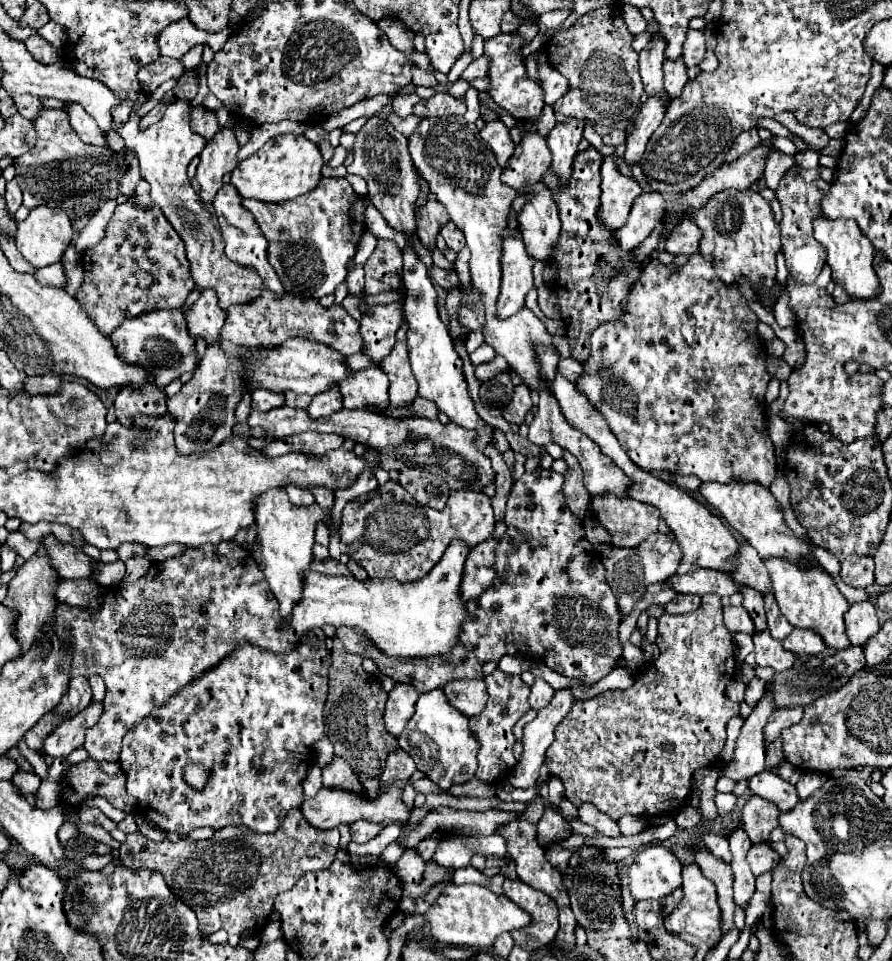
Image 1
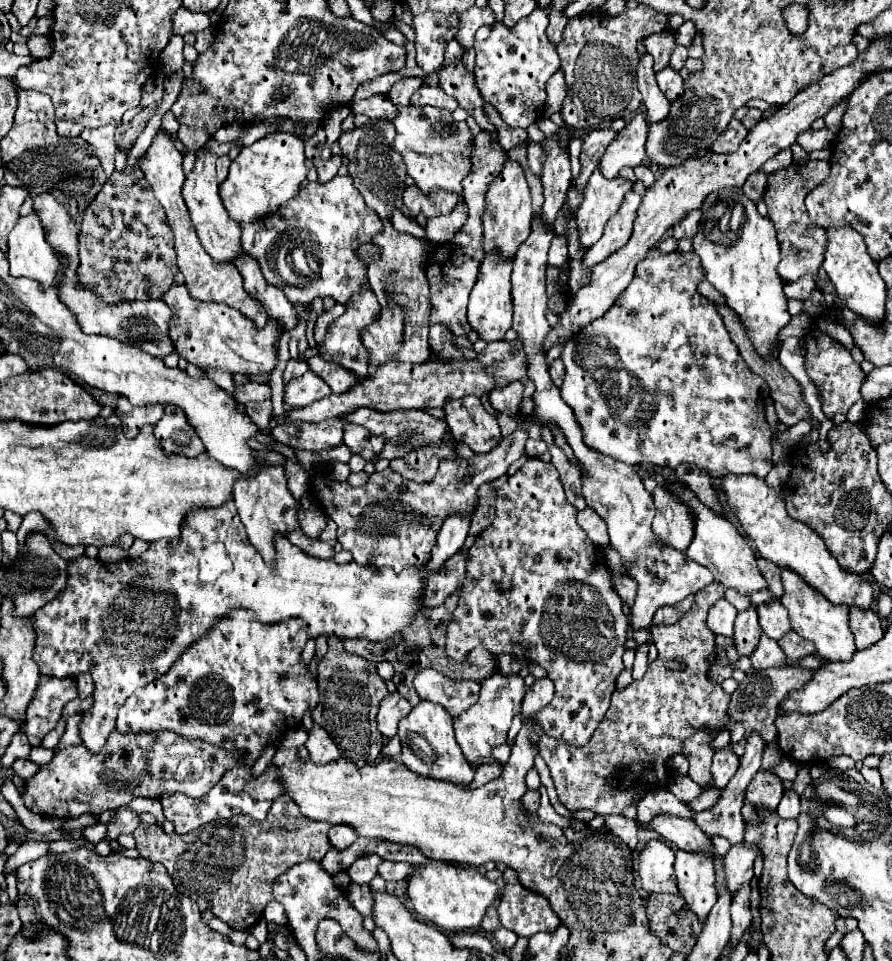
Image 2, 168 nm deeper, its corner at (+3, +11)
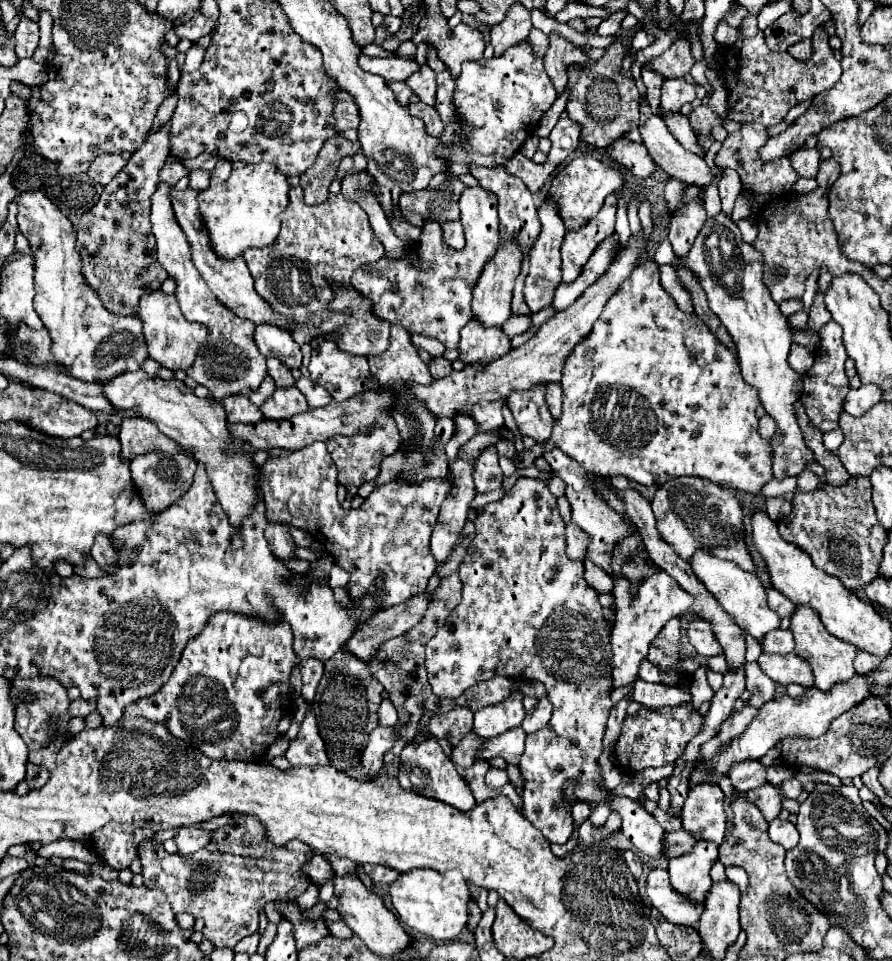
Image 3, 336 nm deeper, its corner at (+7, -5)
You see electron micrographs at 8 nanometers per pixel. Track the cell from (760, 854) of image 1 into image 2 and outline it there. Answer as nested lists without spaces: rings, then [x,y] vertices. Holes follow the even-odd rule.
[[[748,842],[732,844],[730,852],[724,856],[728,888],[732,888],[732,892],[736,892],[740,888],[740,884],[752,880],[754,860],[758,856],[762,856],[762,850],[756,844],[748,844]]]

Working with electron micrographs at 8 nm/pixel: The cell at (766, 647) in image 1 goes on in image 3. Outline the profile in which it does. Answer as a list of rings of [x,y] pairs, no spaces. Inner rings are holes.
[[[756,662],[746,664],[744,672],[746,672],[746,690],[750,692],[750,700],[748,700],[750,706],[760,708],[764,702],[774,698],[776,684],[774,684],[774,680],[764,676],[764,672],[760,672]]]

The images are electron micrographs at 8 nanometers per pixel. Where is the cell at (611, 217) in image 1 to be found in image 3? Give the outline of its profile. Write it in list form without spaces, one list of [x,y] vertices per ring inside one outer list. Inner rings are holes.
[[[610,194],[604,200],[602,210],[596,214],[596,220],[584,224],[586,228],[580,232],[568,232],[562,242],[562,282],[574,282],[582,266],[588,262],[592,252],[598,248],[598,244],[614,234],[614,222],[616,222],[616,196]]]

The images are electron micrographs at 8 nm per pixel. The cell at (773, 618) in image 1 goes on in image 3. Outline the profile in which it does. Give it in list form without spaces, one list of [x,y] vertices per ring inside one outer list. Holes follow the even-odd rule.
[[[776,630],[776,632],[768,632],[768,636],[764,638],[762,650],[768,654],[788,654],[794,652],[794,636],[790,630]]]

